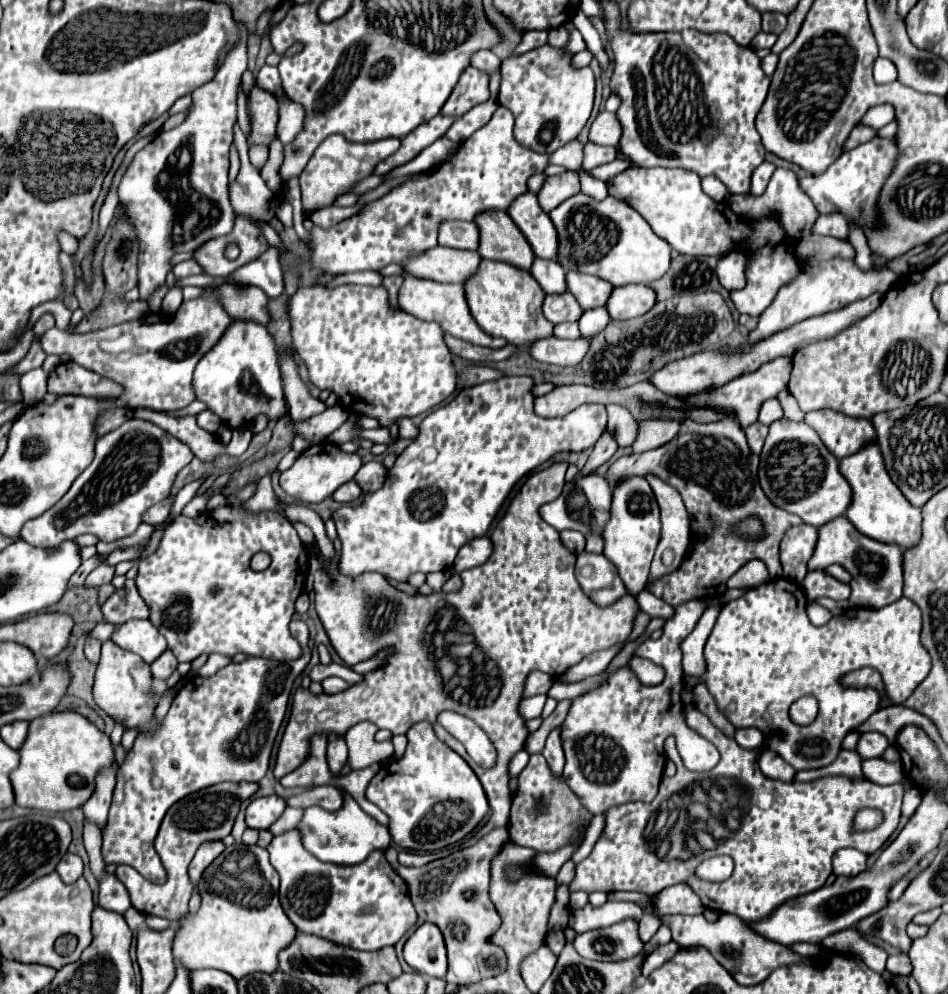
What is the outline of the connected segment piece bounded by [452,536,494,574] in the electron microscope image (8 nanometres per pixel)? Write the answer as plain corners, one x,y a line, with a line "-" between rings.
482,536
482,538
476,538
476,540
470,540
462,550
460,550
460,556
456,560
456,564
452,566
452,572
460,574
468,568
474,568
474,566
480,566
484,564
494,552
494,544
488,536

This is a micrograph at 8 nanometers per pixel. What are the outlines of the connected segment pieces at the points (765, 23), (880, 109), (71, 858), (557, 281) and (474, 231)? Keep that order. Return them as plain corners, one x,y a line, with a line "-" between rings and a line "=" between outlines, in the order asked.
766,12
762,14
762,30
764,32
772,32
772,34
780,34
786,28
788,18
784,14
778,12
=
876,106
876,108
872,108
872,110
868,110
866,114
864,114
864,118
862,118
862,124
866,124
866,126
872,126
872,128
882,128
882,126
886,126
888,122
892,122
894,120
894,108
892,106
=
68,852
68,856
64,856
64,860
60,860
56,872
60,874
62,882
74,884
82,876
82,858
=
536,258
534,264
532,264
530,274
536,278
536,282
542,286
542,290
546,294
562,294
562,292
568,290
568,286
566,286
566,272
556,262
=
450,222
440,228
438,244
458,250
478,250
480,230
476,222

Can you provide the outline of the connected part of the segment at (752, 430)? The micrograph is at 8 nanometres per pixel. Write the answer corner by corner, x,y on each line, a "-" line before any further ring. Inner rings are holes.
754,422
752,426
748,426
746,432
746,438
748,438
748,446
754,454
760,454
762,446
764,446
764,440
766,440
766,434
768,434
768,426
760,424
760,422

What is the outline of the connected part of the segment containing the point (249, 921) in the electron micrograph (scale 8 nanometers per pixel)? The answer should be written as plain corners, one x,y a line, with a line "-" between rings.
232,844
228,846
204,872
200,884
202,904
196,914
186,914
180,920
180,930
174,938
174,956
186,968
216,968
232,974
234,978
244,978
254,972
274,974
278,970
278,954
296,940
296,926
288,920
286,912
278,900
278,874
268,862
268,850
260,846

